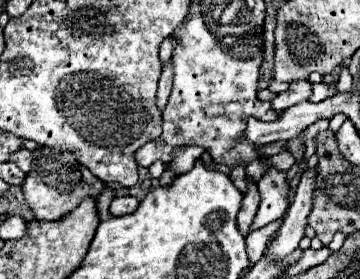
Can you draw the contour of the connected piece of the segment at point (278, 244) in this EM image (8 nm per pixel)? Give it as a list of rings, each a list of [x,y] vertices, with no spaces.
[[[308,168],[302,174],[296,198],[292,202],[292,206],[288,208],[288,216],[282,224],[282,228],[278,230],[278,236],[274,238],[274,242],[268,246],[268,254],[270,258],[278,260],[284,258],[286,254],[294,252],[300,244],[300,240],[304,238],[304,228],[308,224],[308,214],[312,210],[312,198],[316,192],[316,176],[318,176],[318,168]]]

